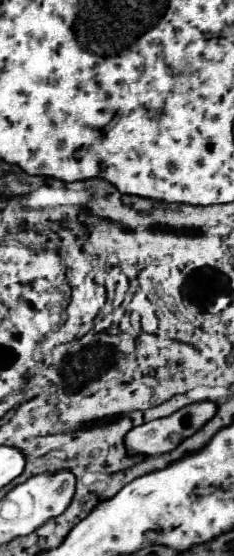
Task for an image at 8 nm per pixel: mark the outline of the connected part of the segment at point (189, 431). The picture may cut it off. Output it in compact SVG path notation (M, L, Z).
M201 401L201 403L191 403L179 411L175 411L169 417L163 419L155 419L149 423L143 423L139 427L133 427L127 435L125 435L125 451L129 451L129 455L143 455L143 457L153 457L153 455L161 455L167 451L173 451L183 439L191 437L195 431L199 431L217 411L217 405L211 401Z

